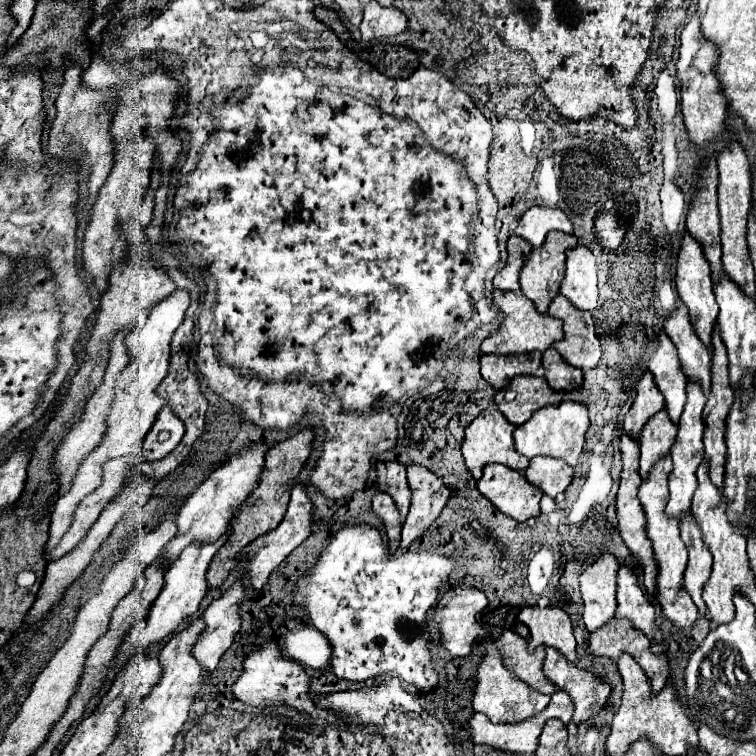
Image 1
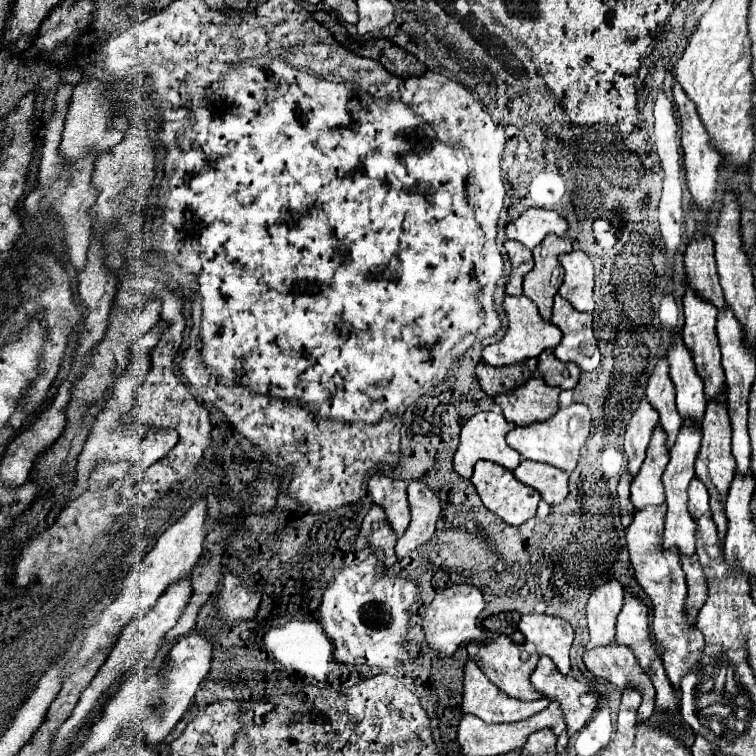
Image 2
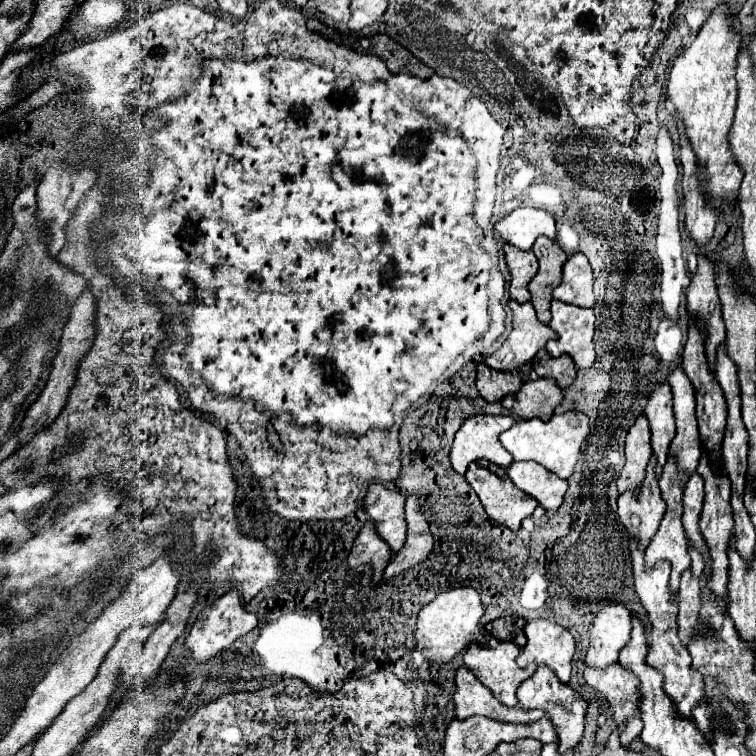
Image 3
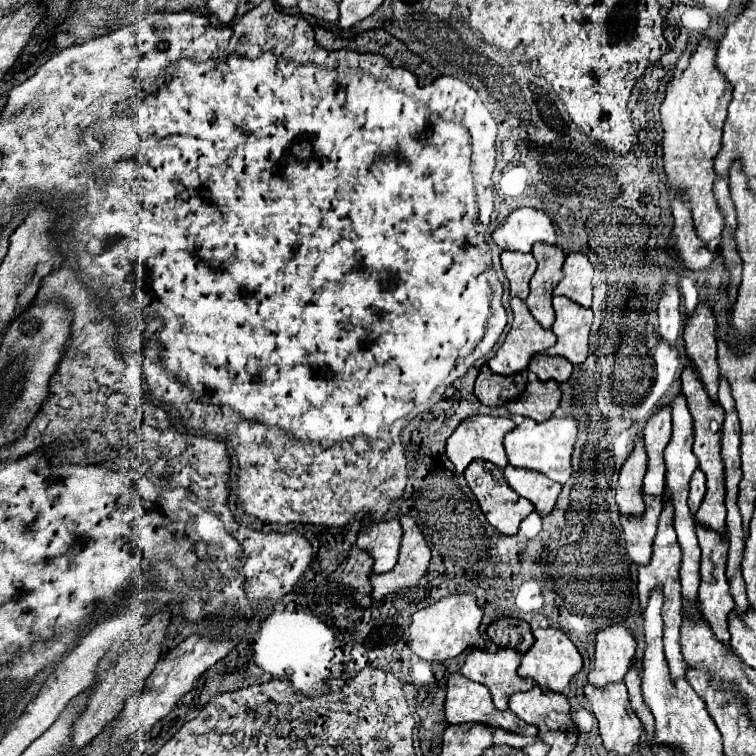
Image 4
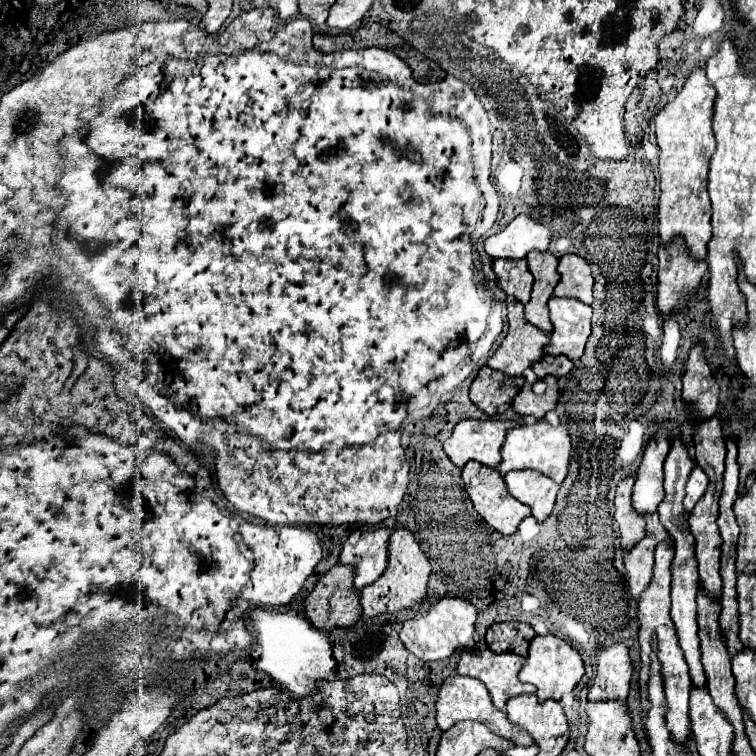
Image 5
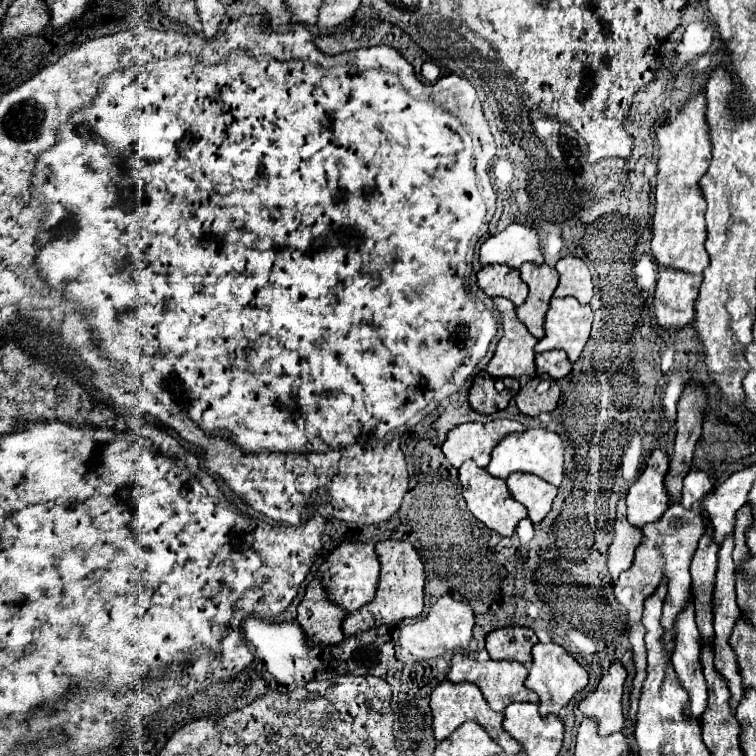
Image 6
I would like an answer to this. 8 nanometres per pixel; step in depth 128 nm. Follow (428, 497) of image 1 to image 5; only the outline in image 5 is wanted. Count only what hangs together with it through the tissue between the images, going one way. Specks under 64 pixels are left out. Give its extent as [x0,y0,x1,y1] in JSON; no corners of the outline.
[360,530,430,618]

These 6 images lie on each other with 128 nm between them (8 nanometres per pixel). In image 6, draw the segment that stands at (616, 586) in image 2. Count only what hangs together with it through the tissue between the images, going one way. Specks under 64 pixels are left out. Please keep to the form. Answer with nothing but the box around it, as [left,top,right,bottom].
[578,662,626,736]

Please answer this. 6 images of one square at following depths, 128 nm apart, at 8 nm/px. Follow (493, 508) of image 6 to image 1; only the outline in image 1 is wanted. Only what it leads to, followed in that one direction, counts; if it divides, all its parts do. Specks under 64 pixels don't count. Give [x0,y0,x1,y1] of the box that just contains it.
[478,464,542,522]

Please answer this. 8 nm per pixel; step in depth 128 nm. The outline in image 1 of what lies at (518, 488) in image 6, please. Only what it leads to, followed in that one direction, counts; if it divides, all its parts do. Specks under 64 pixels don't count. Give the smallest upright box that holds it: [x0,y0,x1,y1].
[524,456,572,498]

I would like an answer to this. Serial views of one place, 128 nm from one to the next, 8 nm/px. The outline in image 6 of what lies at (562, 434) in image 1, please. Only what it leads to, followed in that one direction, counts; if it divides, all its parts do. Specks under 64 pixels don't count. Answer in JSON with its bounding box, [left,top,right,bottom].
[486,428,564,486]

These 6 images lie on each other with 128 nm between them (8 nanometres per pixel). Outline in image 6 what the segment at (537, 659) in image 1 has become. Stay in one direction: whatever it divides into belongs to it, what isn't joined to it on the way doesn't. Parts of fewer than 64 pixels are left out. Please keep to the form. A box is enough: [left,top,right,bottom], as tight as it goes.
[446,654,538,712]

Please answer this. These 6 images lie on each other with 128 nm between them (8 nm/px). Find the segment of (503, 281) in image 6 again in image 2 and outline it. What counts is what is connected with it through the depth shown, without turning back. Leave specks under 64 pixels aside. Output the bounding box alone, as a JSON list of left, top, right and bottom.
[504,240,534,296]

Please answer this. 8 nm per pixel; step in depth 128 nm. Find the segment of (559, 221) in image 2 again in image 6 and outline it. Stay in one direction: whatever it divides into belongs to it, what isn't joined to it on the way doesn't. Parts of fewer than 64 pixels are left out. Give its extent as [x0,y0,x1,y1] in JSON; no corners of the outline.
[480,224,542,268]

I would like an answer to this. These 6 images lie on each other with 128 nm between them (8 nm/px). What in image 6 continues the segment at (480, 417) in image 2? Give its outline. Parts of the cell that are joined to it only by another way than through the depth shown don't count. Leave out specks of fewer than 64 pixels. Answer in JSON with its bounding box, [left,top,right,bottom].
[442,420,526,468]

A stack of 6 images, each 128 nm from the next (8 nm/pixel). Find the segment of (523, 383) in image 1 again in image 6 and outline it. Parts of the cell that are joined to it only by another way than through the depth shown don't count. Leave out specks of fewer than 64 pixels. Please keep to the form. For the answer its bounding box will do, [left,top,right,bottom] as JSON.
[516,376,560,416]

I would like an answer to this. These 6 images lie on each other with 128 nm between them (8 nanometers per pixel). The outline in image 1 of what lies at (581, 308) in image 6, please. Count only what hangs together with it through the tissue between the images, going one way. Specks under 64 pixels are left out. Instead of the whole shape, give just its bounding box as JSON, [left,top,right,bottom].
[548,294,600,370]

